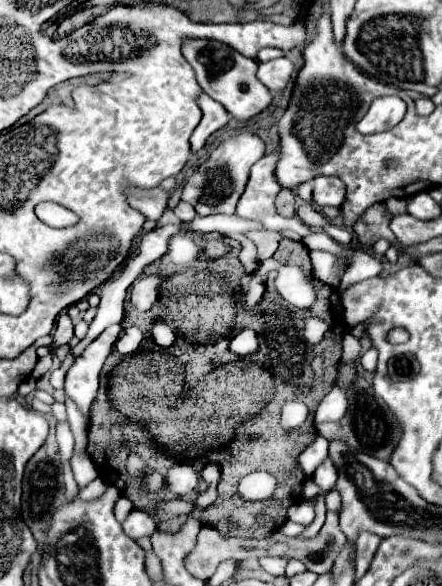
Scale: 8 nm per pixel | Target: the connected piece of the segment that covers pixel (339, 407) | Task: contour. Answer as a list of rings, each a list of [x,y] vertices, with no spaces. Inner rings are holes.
[[[333,386],[333,390],[321,400],[315,412],[315,422],[339,422],[343,414],[347,412],[347,396],[339,386]]]

